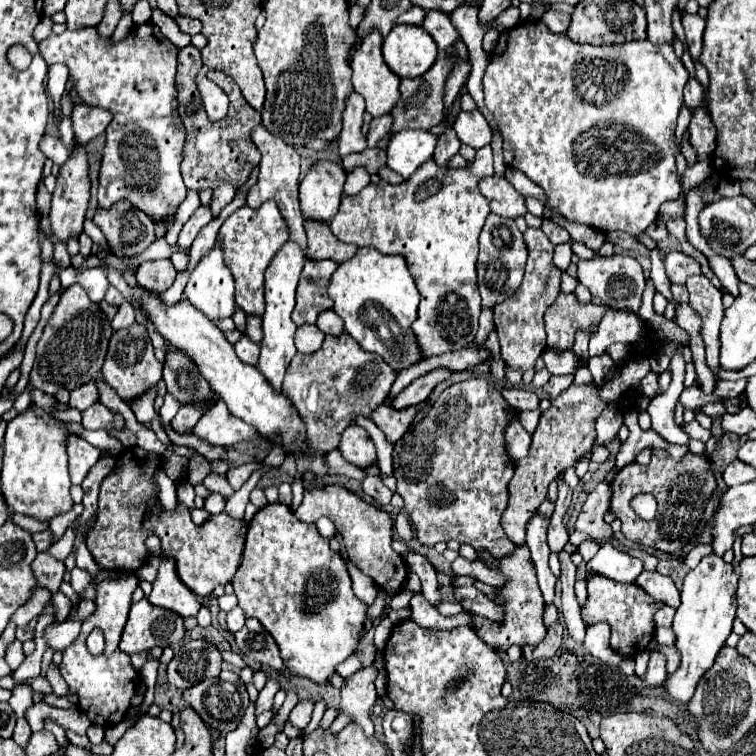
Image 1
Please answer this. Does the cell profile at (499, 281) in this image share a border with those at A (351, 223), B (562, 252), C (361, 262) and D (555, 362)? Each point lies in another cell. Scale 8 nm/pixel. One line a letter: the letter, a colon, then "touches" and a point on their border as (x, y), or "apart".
A: touches (476, 260)
B: apart
C: apart
D: apart

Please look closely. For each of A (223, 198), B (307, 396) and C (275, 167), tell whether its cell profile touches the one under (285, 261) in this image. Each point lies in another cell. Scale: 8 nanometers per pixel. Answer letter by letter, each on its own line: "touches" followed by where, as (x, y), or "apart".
A: apart
B: touches (285, 372)
C: touches (298, 244)

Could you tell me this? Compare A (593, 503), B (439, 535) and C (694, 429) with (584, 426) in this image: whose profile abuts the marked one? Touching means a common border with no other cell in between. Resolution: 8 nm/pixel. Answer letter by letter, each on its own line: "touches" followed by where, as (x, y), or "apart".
A: apart
B: touches (507, 506)
C: apart

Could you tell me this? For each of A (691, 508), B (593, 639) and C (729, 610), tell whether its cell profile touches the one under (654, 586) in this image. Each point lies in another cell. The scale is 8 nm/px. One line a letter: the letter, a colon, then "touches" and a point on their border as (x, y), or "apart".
A: apart
B: apart
C: touches (680, 600)

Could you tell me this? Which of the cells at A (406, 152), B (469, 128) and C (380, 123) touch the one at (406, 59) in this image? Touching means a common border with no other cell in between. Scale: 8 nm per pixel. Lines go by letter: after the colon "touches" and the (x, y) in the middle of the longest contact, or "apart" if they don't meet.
A: apart
B: apart
C: apart

